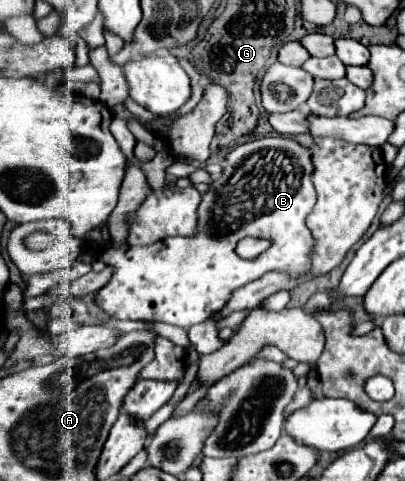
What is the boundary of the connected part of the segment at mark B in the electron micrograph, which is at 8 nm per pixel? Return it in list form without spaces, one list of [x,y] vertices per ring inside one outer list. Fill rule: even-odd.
[[[266,136],[236,146],[226,154],[222,176],[212,182],[212,188],[206,194],[202,194],[196,214],[196,234],[166,238],[150,246],[120,246],[102,252],[100,260],[114,266],[114,274],[110,282],[98,292],[98,306],[104,308],[108,316],[118,320],[158,320],[188,330],[190,326],[204,322],[208,316],[220,310],[234,288],[244,286],[266,272],[278,270],[290,278],[306,274],[314,252],[314,236],[304,226],[306,212],[310,212],[316,204],[314,184],[310,182],[312,174],[314,166],[310,162],[310,150],[292,138]],[[246,236],[266,238],[272,244],[256,260],[242,260],[236,254],[236,244]]]

